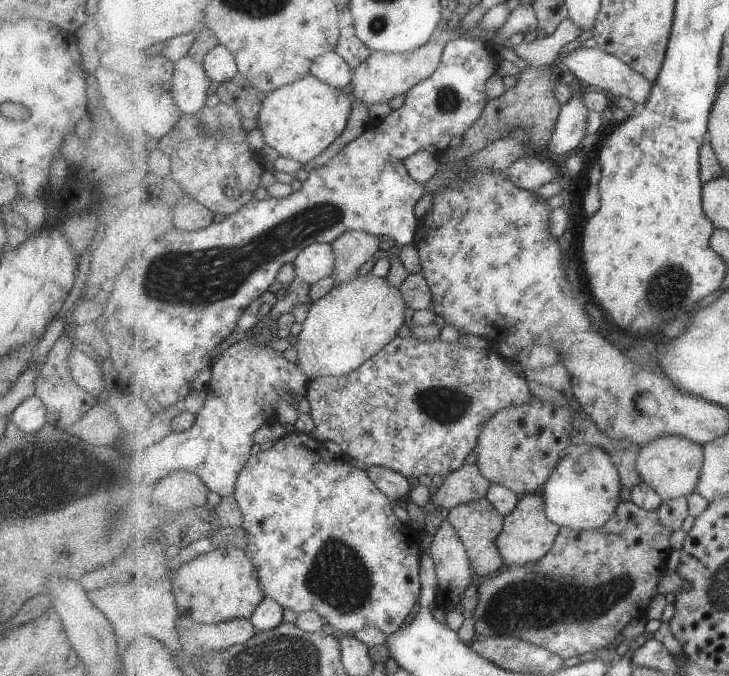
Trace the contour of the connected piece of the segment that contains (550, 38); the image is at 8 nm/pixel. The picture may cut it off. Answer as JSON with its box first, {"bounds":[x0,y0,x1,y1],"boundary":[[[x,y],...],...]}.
{"bounds":[513,19,583,67],"boundary":[[[565,19],[557,27],[557,30],[551,35],[539,35],[535,42],[519,43],[513,46],[514,52],[518,55],[528,67],[533,66],[535,63],[539,65],[552,65],[556,64],[559,60],[559,51],[562,50],[563,46],[576,40],[578,36],[583,32],[575,22],[571,19]]]}

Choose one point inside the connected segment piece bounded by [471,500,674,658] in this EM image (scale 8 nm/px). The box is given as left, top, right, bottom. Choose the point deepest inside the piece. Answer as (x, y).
(577, 599)

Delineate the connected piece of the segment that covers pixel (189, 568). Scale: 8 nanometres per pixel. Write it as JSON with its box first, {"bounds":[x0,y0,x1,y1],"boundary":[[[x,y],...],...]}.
{"bounds":[173,547,266,624],"boundary":[[[219,547],[181,565],[173,576],[173,592],[180,614],[205,624],[250,618],[266,597],[251,554],[235,547]]]}

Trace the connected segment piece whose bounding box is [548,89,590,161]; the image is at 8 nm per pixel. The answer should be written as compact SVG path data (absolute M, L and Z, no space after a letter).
M580 89L561 109L557 130L548 144L548 152L556 161L559 161L560 156L563 156L565 152L573 152L582 148L587 136L585 124L590 112L583 100L584 90Z

